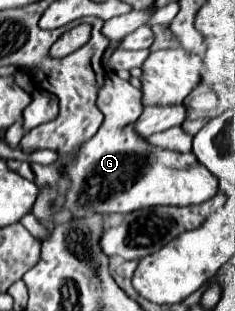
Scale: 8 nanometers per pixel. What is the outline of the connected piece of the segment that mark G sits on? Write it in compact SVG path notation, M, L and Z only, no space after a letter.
M109 75L99 89L97 97L97 107L105 115L99 131L95 133L93 139L89 139L77 153L77 159L73 165L65 167L65 177L71 179L71 187L65 195L63 207L73 213L73 217L85 217L91 215L93 211L101 213L129 213L145 207L155 207L155 205L191 205L191 203L203 203L211 199L219 191L219 181L215 179L205 165L197 163L197 157L193 153L173 153L157 147L149 147L143 137L139 137L133 129L137 117L141 115L141 91L135 89L129 81Z

